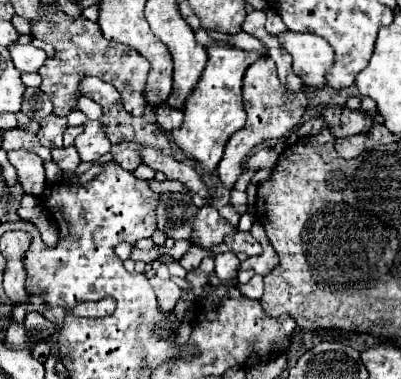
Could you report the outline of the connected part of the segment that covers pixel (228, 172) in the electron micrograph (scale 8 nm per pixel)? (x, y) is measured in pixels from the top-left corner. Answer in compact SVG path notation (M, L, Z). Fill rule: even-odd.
M260 56L252 68L246 70L244 74L244 84L242 84L242 98L244 98L244 110L246 110L246 126L234 134L228 144L226 144L226 150L224 150L224 158L220 160L218 164L218 176L220 176L220 182L224 188L232 190L238 176L242 174L244 170L244 160L246 156L250 156L250 152L262 144L264 140L278 140L278 138L286 138L286 144L294 144L298 140L298 136L294 134L294 128L300 124L304 112L306 112L306 96L304 92L298 92L294 94L292 98L284 98L282 94L282 88L280 88L280 82L278 82L278 76L276 76L276 66L274 66L274 60L270 56Z

